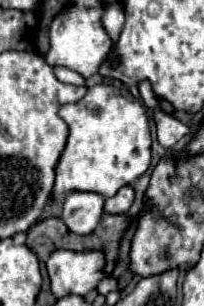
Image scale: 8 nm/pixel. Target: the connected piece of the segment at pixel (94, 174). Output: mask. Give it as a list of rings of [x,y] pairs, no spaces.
[[[113,85],[87,87],[81,101],[63,105],[61,119],[69,125],[69,139],[57,165],[53,193],[95,191],[113,197],[123,185],[133,183],[151,163],[151,129],[141,101],[127,98]]]

